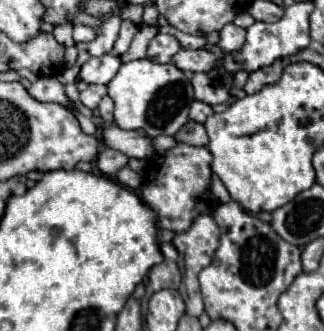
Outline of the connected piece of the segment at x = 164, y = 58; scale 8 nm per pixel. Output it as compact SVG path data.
M158 33L148 45L148 59L154 63L172 63L172 57L180 49L182 49L182 45L174 35Z

